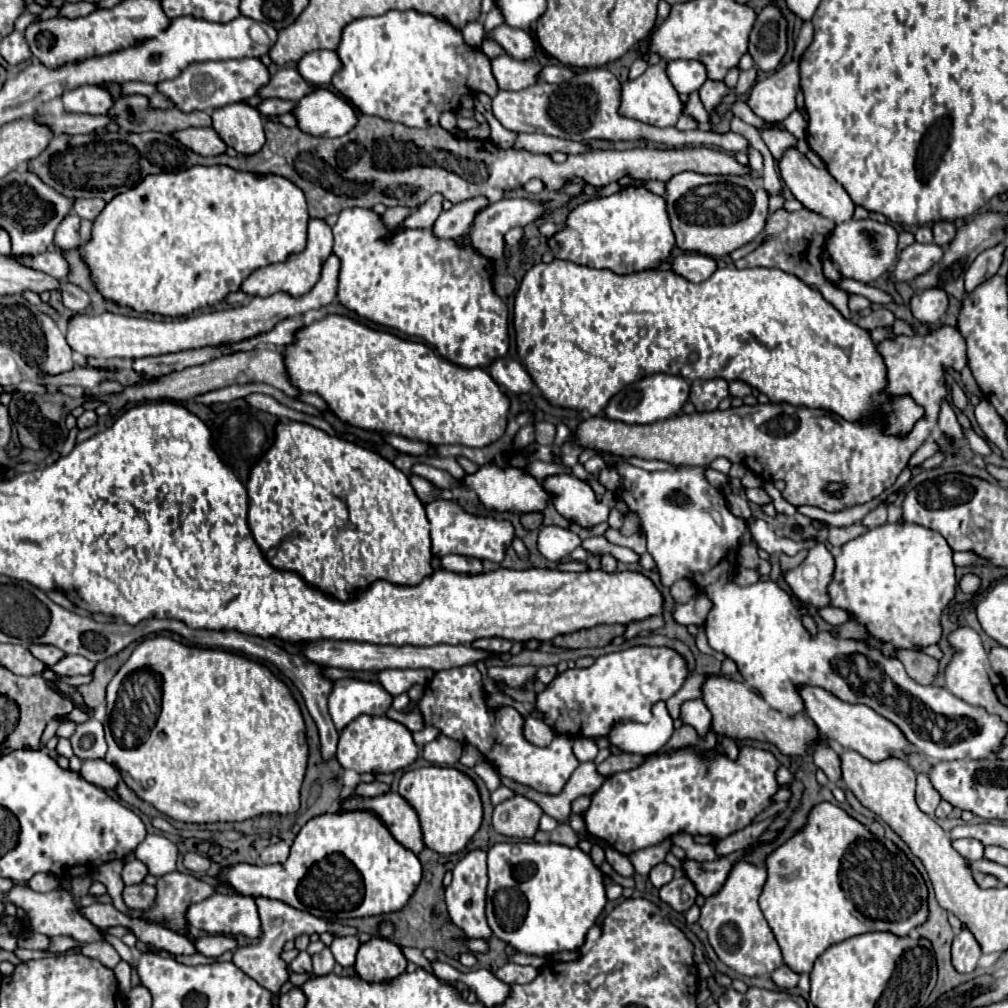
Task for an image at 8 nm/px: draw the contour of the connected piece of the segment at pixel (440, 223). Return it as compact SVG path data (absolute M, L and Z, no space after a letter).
M484 197L466 199L464 203L452 205L452 209L442 211L440 217L434 223L434 233L442 239L456 239L460 235L466 235L474 223L474 217L478 211L488 207L490 201Z

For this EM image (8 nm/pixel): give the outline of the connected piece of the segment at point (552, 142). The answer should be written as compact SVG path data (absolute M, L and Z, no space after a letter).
M518 133L512 147L516 151L528 151L528 153L534 153L534 155L556 153L556 151L562 151L566 155L576 155L576 153L588 151L588 147L584 147L582 143L556 139L556 137L542 135L542 133Z

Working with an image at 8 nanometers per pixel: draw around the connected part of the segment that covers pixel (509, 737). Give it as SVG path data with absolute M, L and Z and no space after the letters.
M474 665L452 667L448 671L436 671L436 679L424 687L422 699L416 703L424 725L436 727L442 735L460 741L462 745L474 745L496 771L522 785L528 785L540 793L558 794L566 781L579 766L573 754L574 737L555 734L548 747L536 747L522 735L524 717L514 707L488 709L482 675Z

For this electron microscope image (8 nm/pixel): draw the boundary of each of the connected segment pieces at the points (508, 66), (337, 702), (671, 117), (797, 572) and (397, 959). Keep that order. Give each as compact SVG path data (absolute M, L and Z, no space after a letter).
M500 55L490 59L492 75L498 83L498 89L506 91L520 91L538 81L538 73L542 69L536 61L518 61L510 55Z
M356 677L336 679L328 695L330 717L338 733L358 715L384 716L392 705L392 695L376 681L362 681Z
M660 59L660 63L656 65L648 65L648 69L634 81L626 81L622 83L622 99L620 99L620 113L632 119L638 119L642 123L648 125L656 125L656 127L674 127L678 117L682 115L684 103L678 97L678 91L674 89L674 85L670 83L668 75L666 75L666 59Z
M818 543L814 549L810 549L806 561L800 567L784 573L784 579L804 605L820 609L830 607L828 583L832 581L832 571L834 557L824 543Z
M370 939L360 945L356 959L356 973L368 983L386 983L406 971L406 957L402 949L388 939Z

